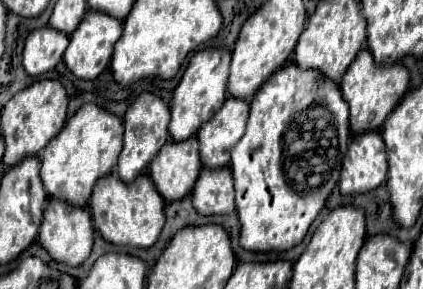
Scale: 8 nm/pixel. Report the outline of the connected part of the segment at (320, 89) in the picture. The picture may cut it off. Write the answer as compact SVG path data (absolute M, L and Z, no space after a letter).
M293 62L271 74L263 88L253 96L247 130L231 150L231 174L235 180L235 202L243 248L255 252L287 250L303 240L339 180L349 138L349 108L333 80L327 80L321 72L303 70Z

